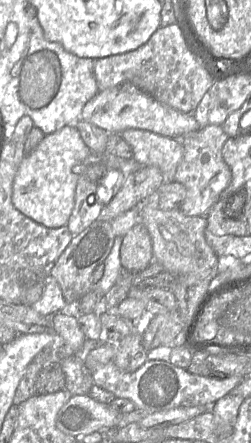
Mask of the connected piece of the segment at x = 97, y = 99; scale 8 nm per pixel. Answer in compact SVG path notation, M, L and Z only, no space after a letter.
M131 84L99 91L85 104L80 119L109 133L122 133L126 129L142 129L173 139L179 139L184 134L201 128L193 114L184 113L162 104Z

